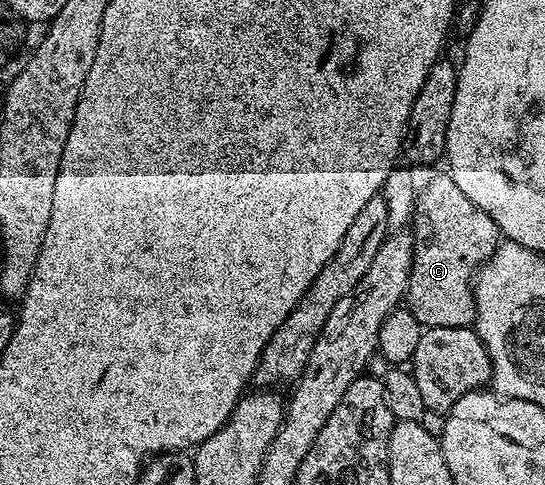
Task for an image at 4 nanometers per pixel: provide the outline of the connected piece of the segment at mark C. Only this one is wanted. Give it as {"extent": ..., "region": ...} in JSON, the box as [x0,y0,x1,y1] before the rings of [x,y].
{"extent":[404,177,502,329],"region":[[[433,177],[420,186],[411,222],[413,262],[409,286],[404,300],[425,329],[435,327],[470,328],[476,322],[477,308],[473,298],[473,282],[477,270],[497,249],[502,235],[495,219],[487,215],[459,187],[452,177]]]}

